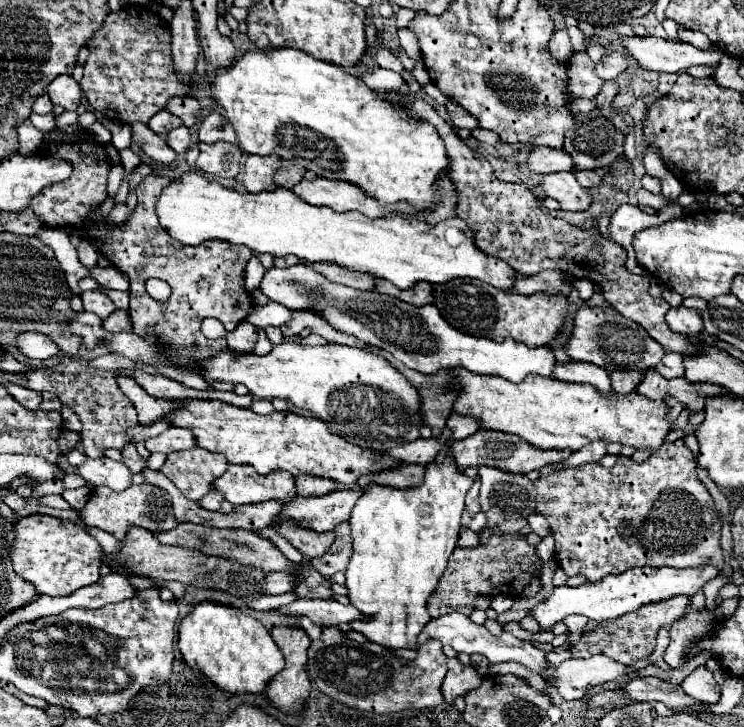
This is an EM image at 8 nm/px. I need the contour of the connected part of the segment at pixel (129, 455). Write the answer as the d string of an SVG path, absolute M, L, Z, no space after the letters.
M127 444L127 446L125 446L125 450L123 450L123 458L125 458L127 468L129 468L133 474L139 474L139 472L147 466L145 460L137 454L137 450L135 450L133 444Z

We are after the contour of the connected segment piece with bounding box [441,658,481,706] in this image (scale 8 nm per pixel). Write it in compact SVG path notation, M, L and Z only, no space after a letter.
M449 658L449 670L441 686L441 694L445 704L453 706L457 696L465 696L469 690L481 686L481 676L473 670L473 666L463 666L457 658Z

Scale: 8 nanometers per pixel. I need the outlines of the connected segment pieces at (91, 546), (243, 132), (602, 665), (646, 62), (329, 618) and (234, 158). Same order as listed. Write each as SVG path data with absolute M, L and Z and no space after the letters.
M31 514L27 518L21 518L15 524L15 542L11 546L9 558L13 562L13 570L17 576L21 576L25 582L31 582L37 590L37 594L47 596L69 596L73 590L79 590L83 586L89 586L99 580L99 568L103 564L103 550L99 542L85 530L83 522L71 522L71 520L59 520L47 514Z
M251 50L243 54L229 70L217 72L213 96L215 102L225 108L225 116L237 132L241 150L259 156L277 154L317 176L355 184L389 212L401 212L397 210L399 202L413 206L411 212L431 210L435 206L433 186L443 174L449 174L449 156L435 126L413 118L405 106L383 98L343 68L317 60L301 50Z
M603 654L577 660L569 658L557 668L557 678L553 678L551 686L566 700L581 699L595 684L609 682L621 676L631 674L629 666L623 666Z
M621 36L621 44L639 62L641 68L655 72L679 72L691 66L719 66L723 58L717 46L709 50L699 50L691 44L671 42L655 36L647 38Z
M295 600L287 606L279 606L277 612L291 616L307 616L319 626L339 626L343 622L363 620L357 608L343 606L335 600Z
M215 142L215 144L199 144L201 154L195 160L195 166L215 178L233 180L241 174L241 152L229 142Z

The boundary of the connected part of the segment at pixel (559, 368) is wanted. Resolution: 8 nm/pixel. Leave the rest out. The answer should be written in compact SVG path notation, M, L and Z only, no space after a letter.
M557 362L553 368L551 378L563 380L563 382L573 382L573 384L593 384L601 394L613 394L611 384L609 384L609 374L607 370L601 370L601 366L585 364L585 362Z

